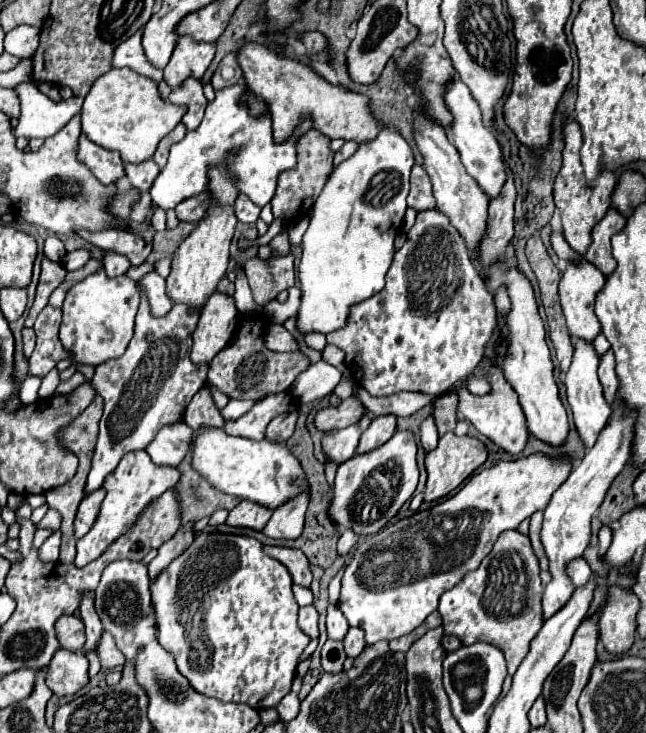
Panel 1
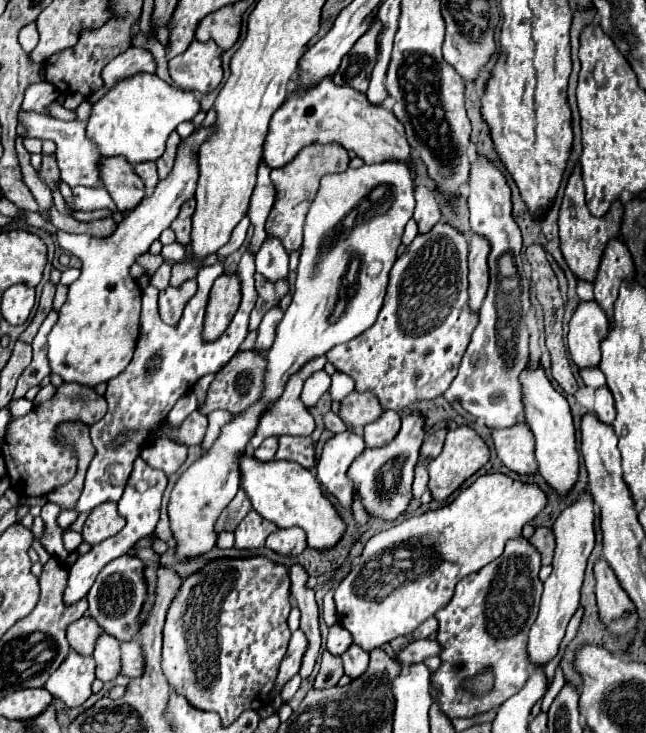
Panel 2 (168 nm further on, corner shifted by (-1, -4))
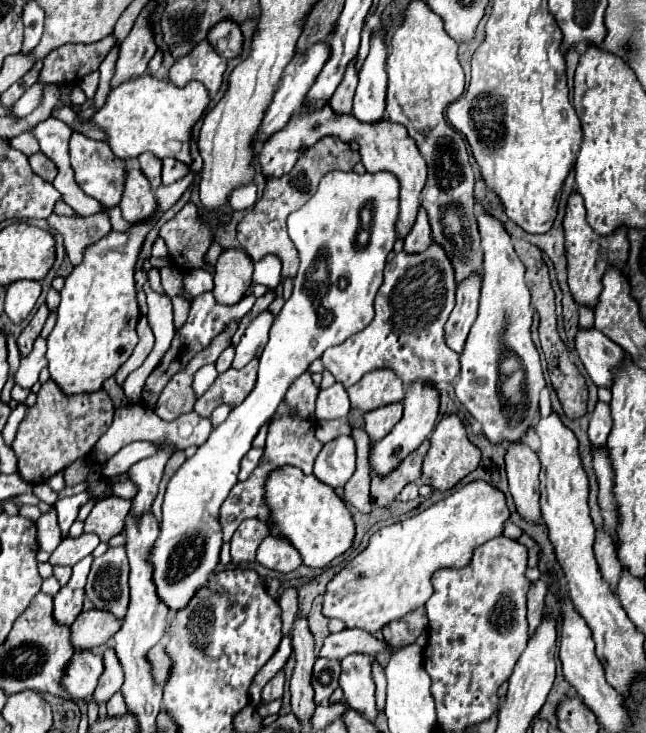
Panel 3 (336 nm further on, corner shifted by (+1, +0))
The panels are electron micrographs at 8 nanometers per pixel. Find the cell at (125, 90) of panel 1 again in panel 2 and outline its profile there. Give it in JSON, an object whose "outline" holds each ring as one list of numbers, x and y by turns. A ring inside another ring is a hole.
{"outline":[[137,72,121,78,115,86,93,104,87,138,99,148,101,156,125,156,129,164,157,160,165,152,167,136,177,124,191,120,199,112,193,92,163,82,157,74]]}

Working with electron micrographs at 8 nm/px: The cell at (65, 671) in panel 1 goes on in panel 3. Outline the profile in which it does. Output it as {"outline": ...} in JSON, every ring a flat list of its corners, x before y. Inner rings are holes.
{"outline":[[77,652,77,654,73,654,73,660,69,662,69,668,65,670,61,686,77,698,89,698,93,694,103,670,105,670,105,666,103,666,101,654]]}

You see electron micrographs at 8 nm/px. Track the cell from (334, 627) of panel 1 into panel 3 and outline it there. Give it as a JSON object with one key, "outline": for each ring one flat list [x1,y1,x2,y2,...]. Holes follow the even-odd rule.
{"outline":[[343,630,337,634,329,634,323,642,319,652,321,658,329,660,343,660,347,654,369,654,375,656,377,652,389,652,389,644,379,642,373,634,363,630]]}

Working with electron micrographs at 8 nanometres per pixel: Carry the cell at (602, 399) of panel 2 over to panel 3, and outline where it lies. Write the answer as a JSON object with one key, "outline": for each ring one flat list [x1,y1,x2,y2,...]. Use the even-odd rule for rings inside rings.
{"outline":[[597,402,597,408,593,412,593,420,589,422,589,440,591,440,593,450,605,448,607,436,611,432,611,426,613,426,613,420,611,420,609,404]]}

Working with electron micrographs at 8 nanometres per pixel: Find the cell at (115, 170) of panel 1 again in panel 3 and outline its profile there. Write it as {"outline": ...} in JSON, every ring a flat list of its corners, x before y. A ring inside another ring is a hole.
{"outline":[[129,170,127,182,123,190,123,200,119,204,123,210,123,218,131,224,139,224,155,216,157,212,157,200,151,194,149,180,145,180,141,170]]}

